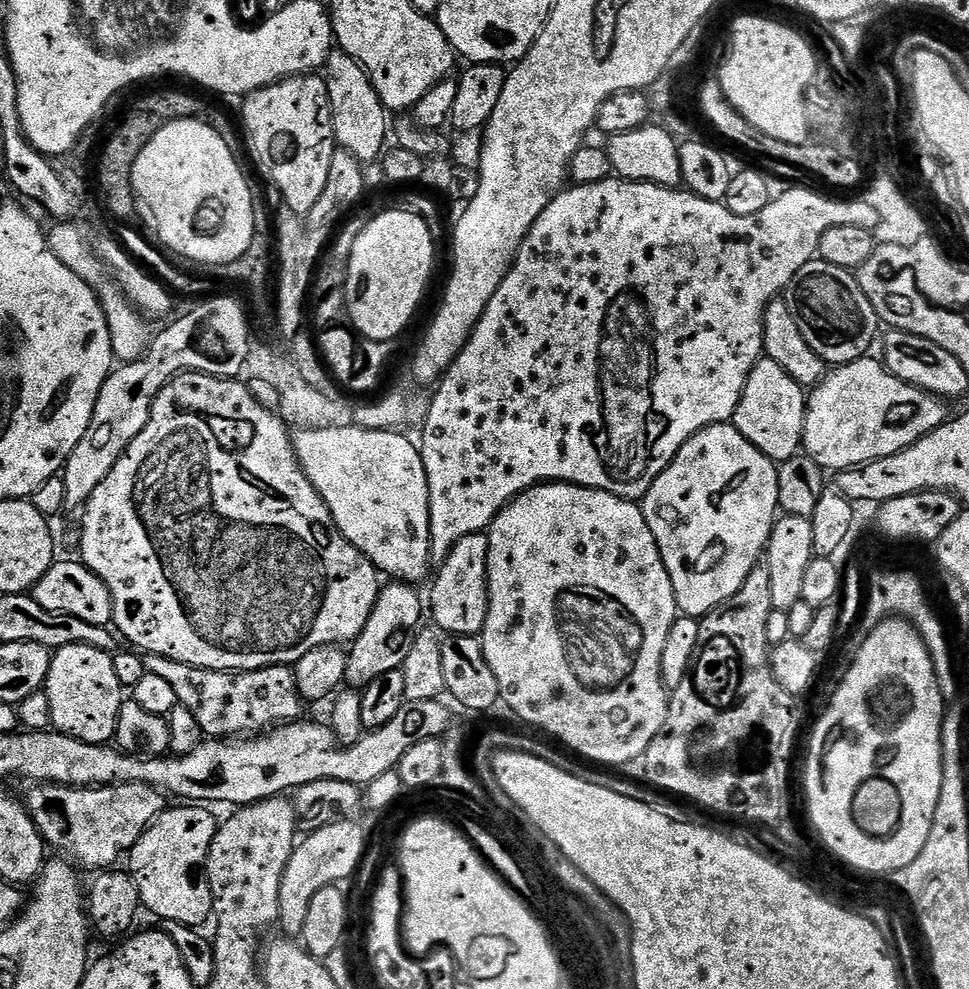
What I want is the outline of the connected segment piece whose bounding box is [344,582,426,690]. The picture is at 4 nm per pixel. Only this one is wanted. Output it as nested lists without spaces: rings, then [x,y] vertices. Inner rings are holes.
[[[388,582],[381,587],[380,597],[362,634],[358,634],[358,638],[347,649],[348,665],[344,678],[353,689],[363,689],[364,685],[374,682],[374,678],[390,674],[390,670],[403,669],[406,654],[410,654],[410,646],[414,646],[416,635],[420,633],[420,619],[426,616],[425,601],[424,604],[420,601],[416,591],[413,585],[403,582]]]

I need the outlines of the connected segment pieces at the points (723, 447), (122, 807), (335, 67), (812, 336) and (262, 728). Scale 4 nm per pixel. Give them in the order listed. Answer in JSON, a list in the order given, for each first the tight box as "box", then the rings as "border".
[{"box":[642,424,778,618],"border":[[[735,424],[703,428],[666,466],[642,501],[646,526],[658,542],[662,562],[674,586],[677,609],[683,615],[703,618],[738,594],[750,572],[765,555],[772,527],[778,519],[777,465],[736,429]]]},{"box":[26,783,166,870],"border":[[[37,783],[26,795],[26,807],[49,849],[57,848],[73,865],[108,870],[116,859],[131,852],[149,826],[166,807],[165,793],[148,784],[106,784],[103,788],[67,788],[64,784]]]},{"box":[326,50,390,162],"border":[[[333,50],[328,55],[326,83],[328,101],[332,107],[332,129],[336,135],[337,145],[361,162],[379,161],[386,148],[384,139],[387,136],[389,139],[390,136],[390,113],[378,98],[364,67],[354,62],[350,54]]]},{"box":[782,258,882,365],"border":[[[828,258],[806,262],[788,283],[782,298],[790,306],[790,314],[794,314],[802,338],[810,342],[810,350],[814,350],[825,365],[849,364],[871,353],[868,351],[876,340],[876,331],[882,328],[882,321],[870,298],[866,298],[859,279],[849,269]]]},{"box":[144,655,306,738],"border":[[[145,655],[144,670],[158,674],[158,678],[170,682],[176,703],[186,706],[186,710],[190,710],[190,714],[198,718],[198,726],[208,738],[248,738],[253,734],[263,734],[279,725],[299,721],[306,708],[305,701],[301,700],[300,691],[296,688],[295,671],[288,666],[259,668],[253,672],[215,672],[209,668],[186,666],[186,662],[174,662],[170,658]]]}]

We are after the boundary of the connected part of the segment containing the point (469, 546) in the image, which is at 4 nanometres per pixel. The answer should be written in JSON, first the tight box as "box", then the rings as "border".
{"box":[430,533,490,637],"border":[[[485,533],[466,534],[466,538],[458,538],[458,542],[454,542],[448,557],[435,569],[436,581],[432,584],[430,616],[436,619],[435,627],[441,633],[474,637],[483,633],[488,613],[489,554],[490,542]]]}

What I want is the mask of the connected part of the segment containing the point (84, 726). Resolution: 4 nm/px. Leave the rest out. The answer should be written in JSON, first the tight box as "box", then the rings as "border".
{"box":[46,644,122,745],"border":[[[85,644],[55,649],[46,691],[50,698],[51,727],[55,731],[87,744],[107,745],[115,737],[122,689],[109,653]]]}

